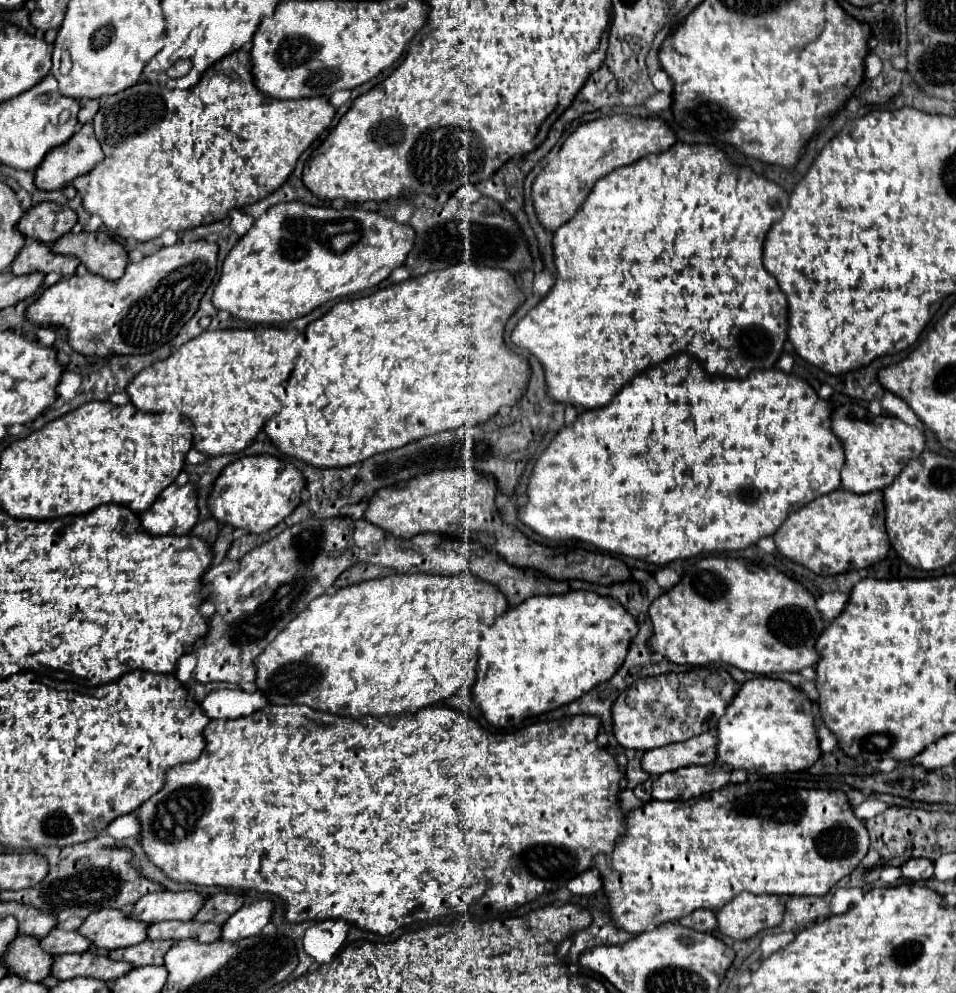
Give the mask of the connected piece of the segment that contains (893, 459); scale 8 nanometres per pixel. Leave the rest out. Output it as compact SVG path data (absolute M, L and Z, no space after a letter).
M842 404L832 410L830 420L830 428L846 452L846 462L842 466L842 488L854 494L884 490L900 474L906 462L920 456L924 450L924 434L896 416L872 416L858 404Z

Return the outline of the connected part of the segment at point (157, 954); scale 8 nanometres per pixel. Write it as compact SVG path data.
M144 940L136 946L128 946L128 948L120 948L120 950L112 950L108 956L112 960L120 960L120 962L128 962L132 966L162 966L162 958L168 952L168 948L172 946L172 940L162 940L162 942L152 942L152 940Z

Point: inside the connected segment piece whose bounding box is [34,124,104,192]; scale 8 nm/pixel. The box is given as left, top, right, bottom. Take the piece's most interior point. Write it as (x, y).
(81, 153)

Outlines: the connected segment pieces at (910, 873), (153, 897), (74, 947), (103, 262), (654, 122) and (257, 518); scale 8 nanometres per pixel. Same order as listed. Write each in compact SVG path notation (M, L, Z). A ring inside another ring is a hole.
M912 858L908 862L904 862L900 866L902 870L902 878L906 880L928 880L932 878L932 872L934 872L934 864L926 858Z
M154 892L142 896L128 916L146 924L166 920L188 922L198 912L198 908L202 908L202 904L204 900L196 892Z
M54 928L48 936L40 940L40 946L44 952L56 956L56 954L74 954L84 952L90 948L90 942L78 934L78 932L66 932L60 928Z
M68 232L56 240L52 252L80 258L88 272L106 280L118 280L128 264L126 250L104 232L80 232L78 236Z
M606 116L578 126L562 144L558 154L548 160L532 184L532 204L538 222L554 232L570 220L578 206L584 202L594 182L616 168L634 164L636 160L664 152L676 142L674 132L660 118L634 118L634 116Z
M244 456L228 464L216 478L208 496L208 510L220 524L228 524L248 534L262 534L280 524L300 504L304 476L292 464L284 464L274 456Z

